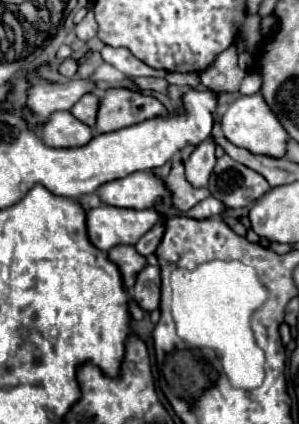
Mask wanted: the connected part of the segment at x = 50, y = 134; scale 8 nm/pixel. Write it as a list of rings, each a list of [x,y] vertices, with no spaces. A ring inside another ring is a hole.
[[[55,111],[41,127],[41,139],[49,147],[81,147],[89,143],[93,131],[79,123],[69,111]]]

